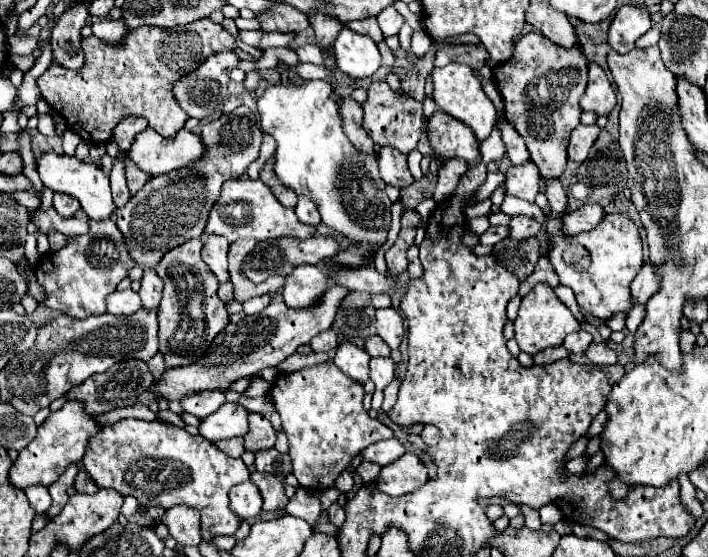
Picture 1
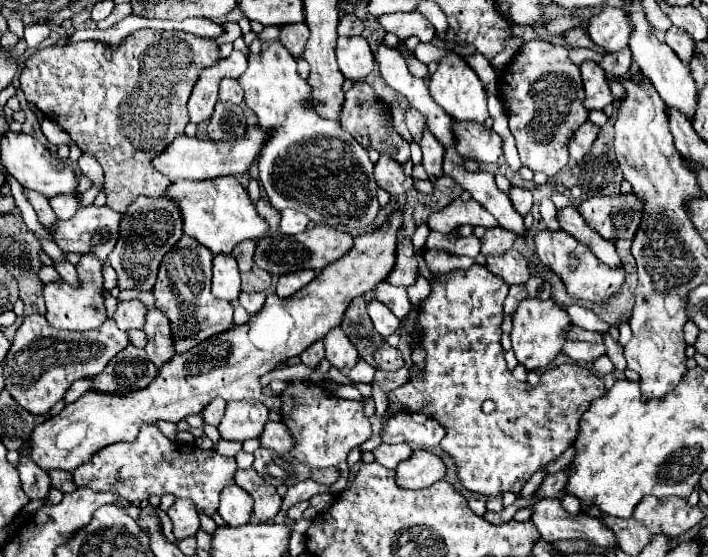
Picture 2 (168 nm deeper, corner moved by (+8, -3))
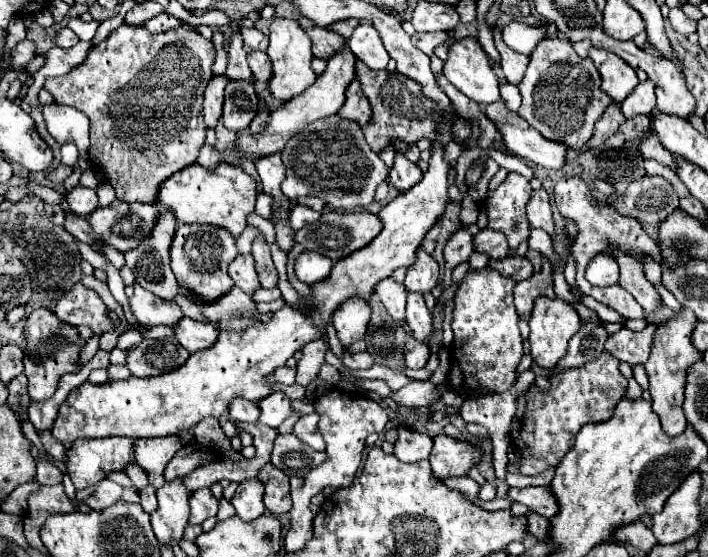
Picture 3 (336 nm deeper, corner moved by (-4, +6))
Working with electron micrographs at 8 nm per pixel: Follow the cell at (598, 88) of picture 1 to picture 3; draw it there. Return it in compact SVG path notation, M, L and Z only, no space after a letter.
M590 49L590 59L594 61L596 69L602 75L602 89L608 91L608 95L614 101L624 101L624 97L638 85L636 71L618 55L606 51L606 49Z

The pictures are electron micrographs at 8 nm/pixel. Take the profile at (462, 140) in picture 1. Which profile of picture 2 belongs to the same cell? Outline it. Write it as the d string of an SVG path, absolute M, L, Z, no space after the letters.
M454 122L454 148L462 158L486 164L504 164L502 140L494 130L476 126L474 122Z

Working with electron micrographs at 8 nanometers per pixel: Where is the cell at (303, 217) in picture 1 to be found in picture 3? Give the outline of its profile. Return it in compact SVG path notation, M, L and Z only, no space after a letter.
M294 205L292 209L292 217L290 217L290 225L294 231L302 229L304 225L310 225L310 223L316 223L320 219L320 213L312 211L310 207L304 207L304 205Z

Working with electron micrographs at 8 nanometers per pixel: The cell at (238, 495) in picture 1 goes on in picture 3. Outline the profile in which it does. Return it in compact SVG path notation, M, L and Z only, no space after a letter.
M248 479L242 481L232 497L232 505L236 507L236 513L242 521L252 521L264 515L266 507L262 503L264 497L264 483L260 479Z

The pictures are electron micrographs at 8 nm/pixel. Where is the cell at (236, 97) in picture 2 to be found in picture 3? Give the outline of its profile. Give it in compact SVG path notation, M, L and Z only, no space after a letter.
M232 31L228 37L230 45L228 45L228 69L226 69L226 77L228 79L252 79L252 71L248 69L248 61L246 61L246 51L244 51L244 39L240 31Z

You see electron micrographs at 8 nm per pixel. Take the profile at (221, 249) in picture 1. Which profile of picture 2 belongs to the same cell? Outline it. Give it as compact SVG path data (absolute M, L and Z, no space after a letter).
M216 254L212 274L212 294L220 300L236 300L240 294L240 274L236 260L226 254Z

